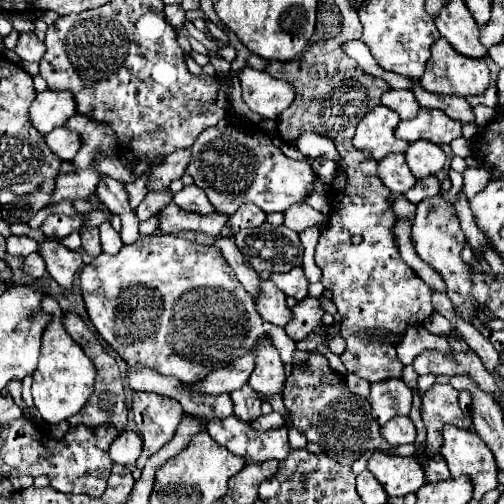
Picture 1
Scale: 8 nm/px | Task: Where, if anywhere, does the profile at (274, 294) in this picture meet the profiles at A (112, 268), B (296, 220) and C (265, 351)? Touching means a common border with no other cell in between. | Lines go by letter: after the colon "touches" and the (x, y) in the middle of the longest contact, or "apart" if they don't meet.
A: touches (263, 318)
B: apart
C: apart

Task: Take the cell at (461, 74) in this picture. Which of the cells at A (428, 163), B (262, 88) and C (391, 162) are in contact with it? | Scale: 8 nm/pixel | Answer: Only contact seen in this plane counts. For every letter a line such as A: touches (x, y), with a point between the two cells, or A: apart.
A: apart
B: apart
C: apart

